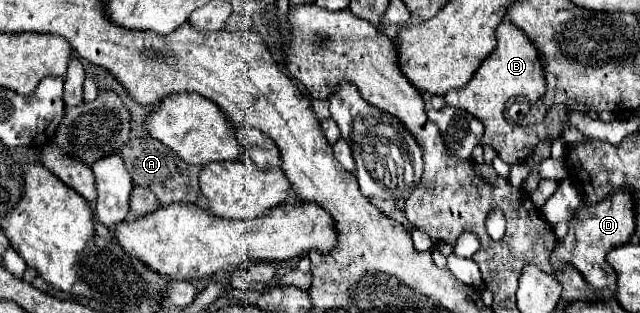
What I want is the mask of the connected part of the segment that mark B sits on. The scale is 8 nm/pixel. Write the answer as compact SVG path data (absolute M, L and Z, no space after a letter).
M501 22L495 30L495 38L497 38L495 52L491 52L489 58L481 62L473 78L463 88L447 92L445 102L449 106L471 112L471 116L481 120L485 126L481 144L491 146L497 152L497 156L511 166L515 162L523 162L533 152L539 140L549 136L559 138L561 126L557 124L557 120L553 120L553 124L547 122L547 124L533 124L533 126L515 126L503 118L505 102L515 96L515 88L529 90L529 94L545 94L546 82L543 82L545 78L543 78L543 68L541 68L537 48L533 48L529 38L525 38L525 34L517 26L513 26L511 22Z

